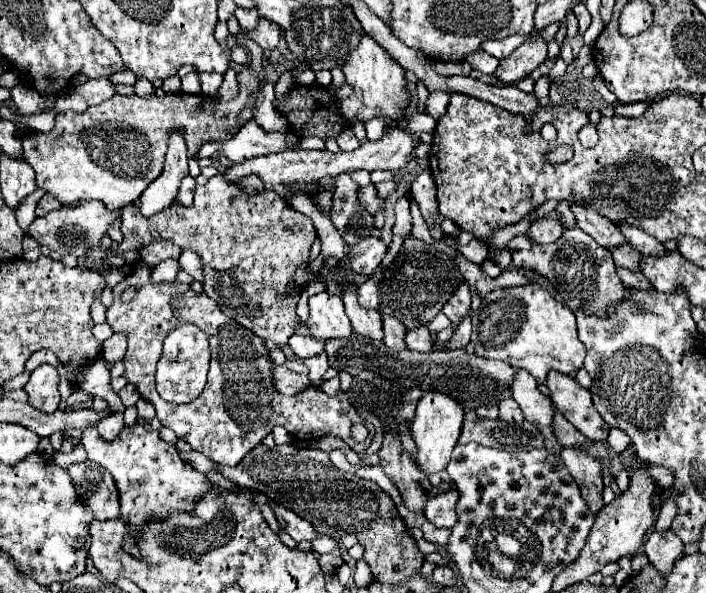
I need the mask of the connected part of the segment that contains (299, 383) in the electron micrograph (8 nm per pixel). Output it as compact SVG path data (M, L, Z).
M274 366L274 380L276 380L276 388L282 390L282 394L286 396L294 396L312 386L308 374L292 372L286 366Z

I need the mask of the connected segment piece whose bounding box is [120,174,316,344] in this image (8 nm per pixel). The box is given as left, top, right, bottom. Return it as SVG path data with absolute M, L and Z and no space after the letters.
M214 176L206 182L206 186L196 186L196 196L192 206L182 206L180 202L172 202L166 210L160 210L152 218L144 218L132 206L122 210L122 226L124 242L120 244L122 250L136 250L138 246L146 246L160 238L170 238L182 250L194 250L204 264L204 292L218 302L220 310L242 324L244 328L252 330L256 336L266 340L286 344L288 338L296 332L298 314L296 304L304 288L292 286L292 278L296 270L306 270L310 246L316 240L316 228L312 220L296 210L292 210L284 200L270 188L258 194L246 194L240 186L226 182L224 178Z

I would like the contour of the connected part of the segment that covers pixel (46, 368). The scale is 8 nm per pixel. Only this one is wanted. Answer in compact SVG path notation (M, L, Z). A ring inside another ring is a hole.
M50 364L38 366L30 374L30 380L24 388L30 396L30 406L34 406L36 410L42 410L46 414L52 414L54 410L58 410L58 404L60 404L58 380L60 380L60 376L54 366L50 366Z

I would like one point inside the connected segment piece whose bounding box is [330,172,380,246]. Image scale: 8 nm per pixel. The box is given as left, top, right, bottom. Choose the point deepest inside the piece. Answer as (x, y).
(349, 216)

